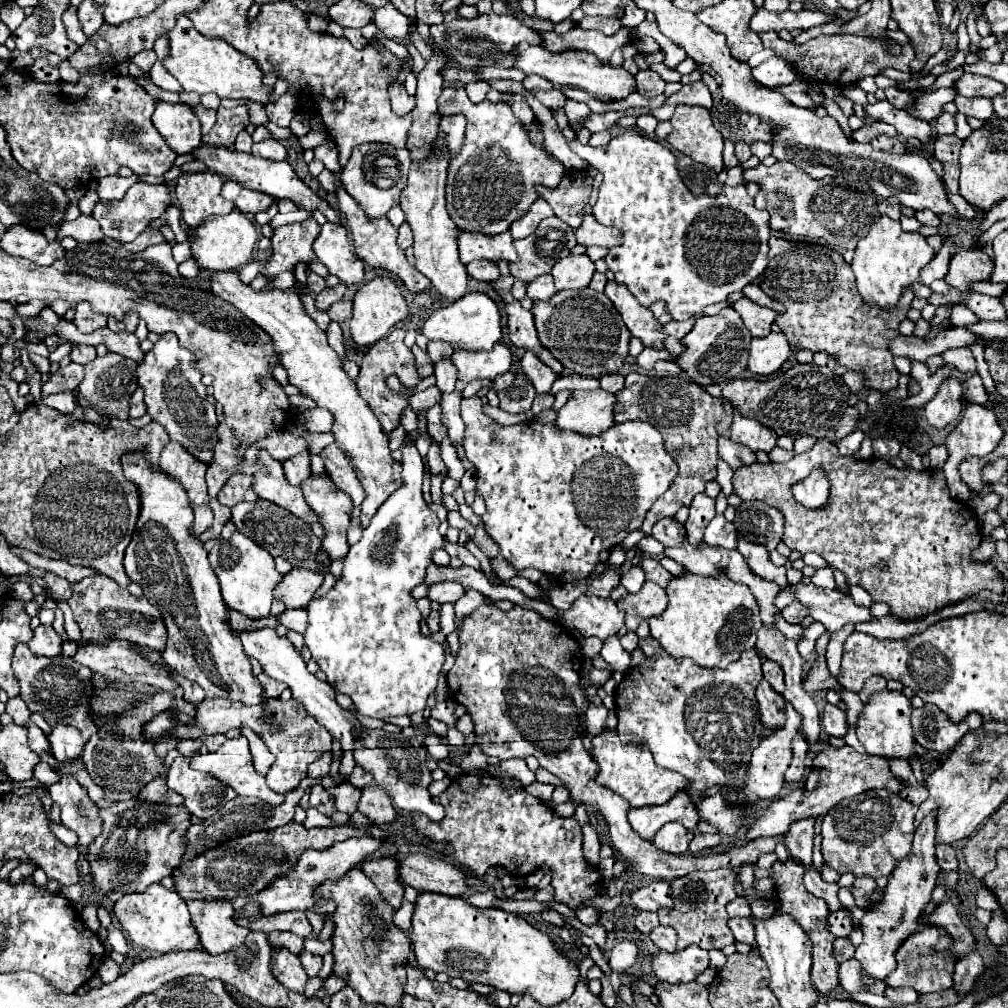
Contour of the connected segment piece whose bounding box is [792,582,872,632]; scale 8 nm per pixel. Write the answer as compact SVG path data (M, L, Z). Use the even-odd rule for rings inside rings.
M794 584L792 588L796 600L810 610L810 616L816 622L822 622L828 632L840 630L844 624L852 622L870 622L870 610L856 606L850 596L840 594L838 590L824 590L810 584Z

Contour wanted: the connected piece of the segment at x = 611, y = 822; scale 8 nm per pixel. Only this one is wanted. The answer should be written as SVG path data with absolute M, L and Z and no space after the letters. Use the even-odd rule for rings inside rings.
M480 606L476 608L470 616L464 618L462 622L462 632L460 632L460 650L456 656L456 664L450 668L446 674L448 680L448 692L450 698L456 700L466 708L474 722L474 736L476 736L476 746L486 754L486 756L496 756L498 760L508 760L508 758L528 758L534 756L540 760L540 766L558 776L566 788L570 790L570 798L574 804L584 802L598 812L604 814L608 826L610 826L610 842L612 848L618 850L628 866L636 870L638 874L644 874L648 878L658 878L658 880L674 880L684 876L686 872L694 870L714 870L714 868L740 868L744 864L756 864L758 856L764 852L774 852L774 846L778 842L784 842L786 836L776 836L776 838L756 838L740 848L732 848L722 854L668 854L660 848L656 848L652 842L640 840L640 836L632 830L628 824L628 804L622 796L616 796L614 792L608 792L608 788L600 788L596 784L596 762L592 756L584 750L582 746L582 732L584 728L584 712L588 710L590 702L584 698L584 692L578 686L580 680L580 668L582 668L582 652L580 644L572 638L572 634L558 622L550 622L542 618L534 610L526 610L520 606L514 606L508 612L502 612L494 606Z

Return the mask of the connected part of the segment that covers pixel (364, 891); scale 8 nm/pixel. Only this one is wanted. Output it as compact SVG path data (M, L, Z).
M358 868L348 870L348 874L338 882L322 884L316 890L316 900L324 902L326 898L332 898L336 902L336 912L332 916L326 916L336 924L336 930L332 934L332 954L336 956L334 976L346 978L348 986L354 988L366 1004L400 1004L406 978L402 962L410 956L410 940L406 932L398 930L392 924L392 906L380 898L380 892L372 884L372 880Z

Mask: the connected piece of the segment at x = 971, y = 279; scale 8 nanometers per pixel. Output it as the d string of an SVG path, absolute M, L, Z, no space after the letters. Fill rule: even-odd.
M960 248L952 260L950 270L946 274L946 284L960 290L970 292L974 282L988 282L992 276L992 260L982 252L982 248Z

